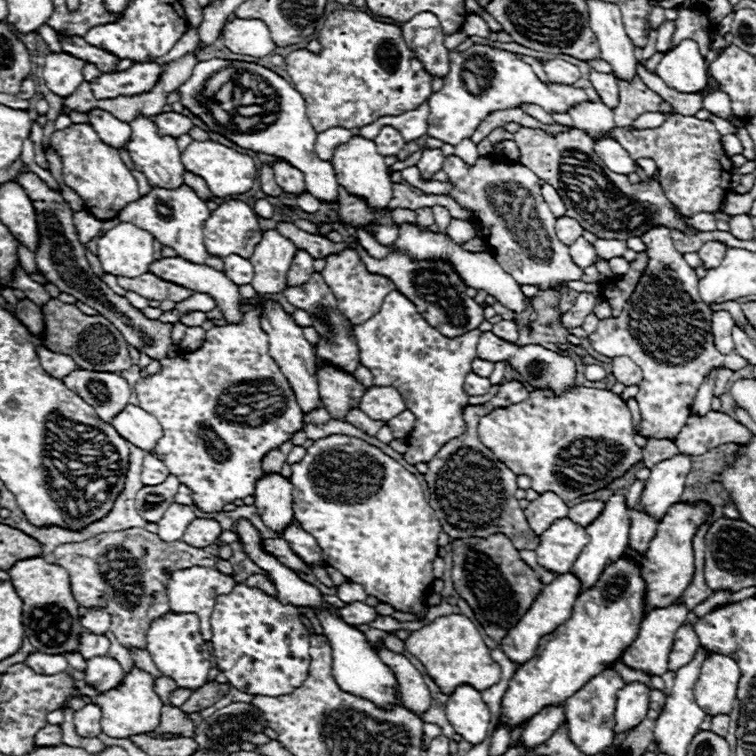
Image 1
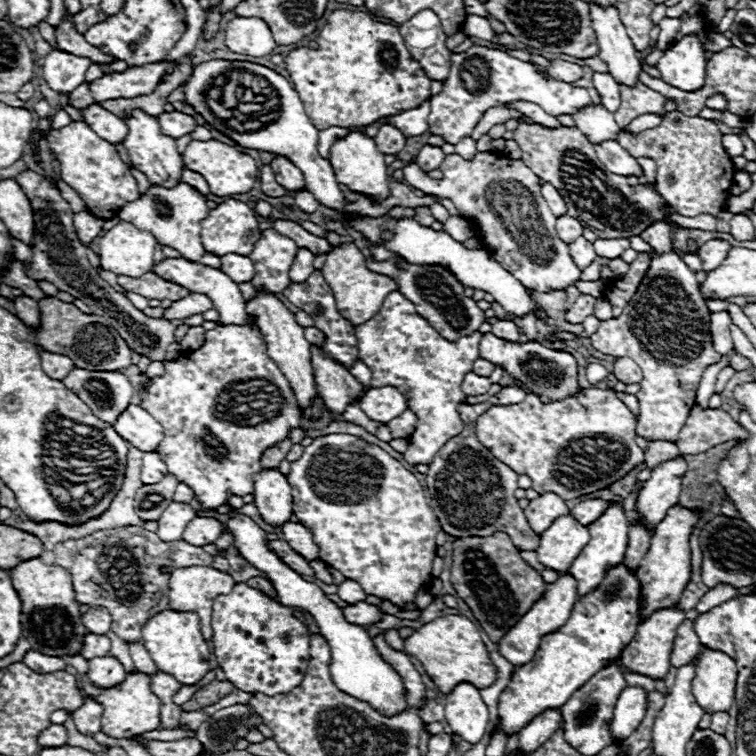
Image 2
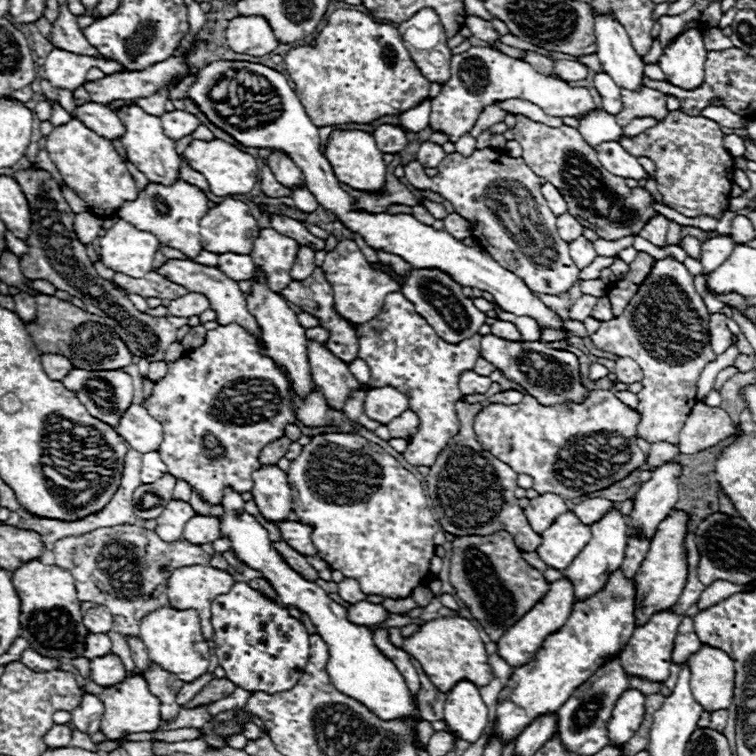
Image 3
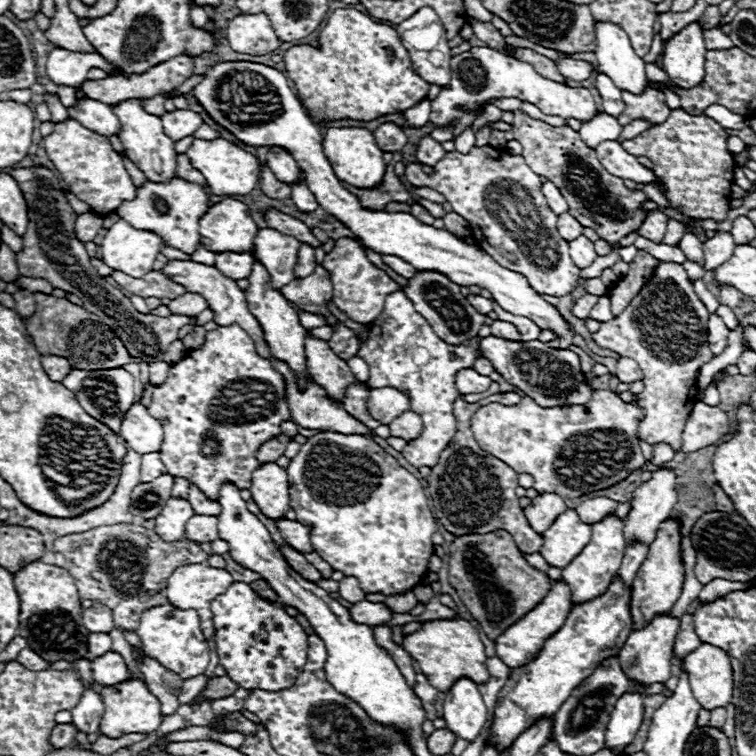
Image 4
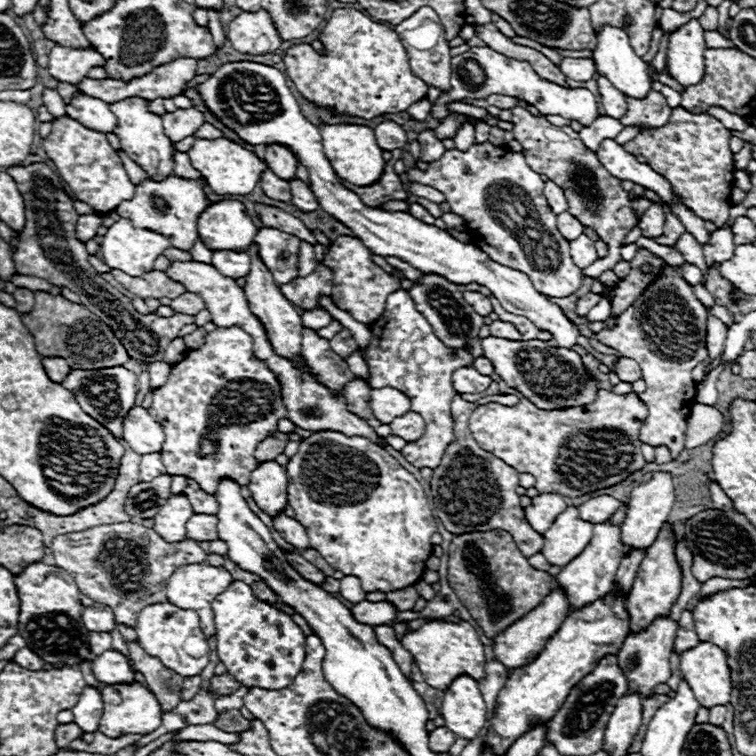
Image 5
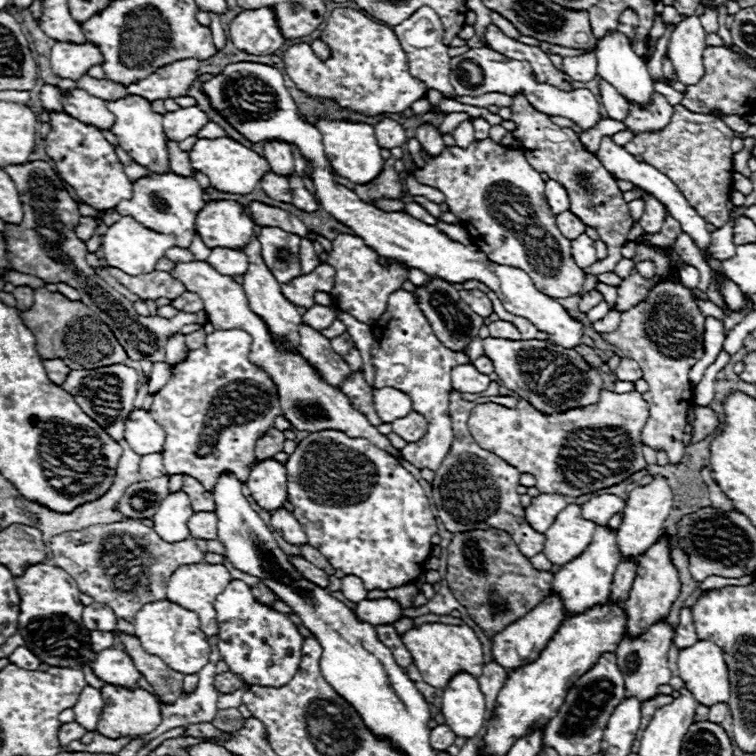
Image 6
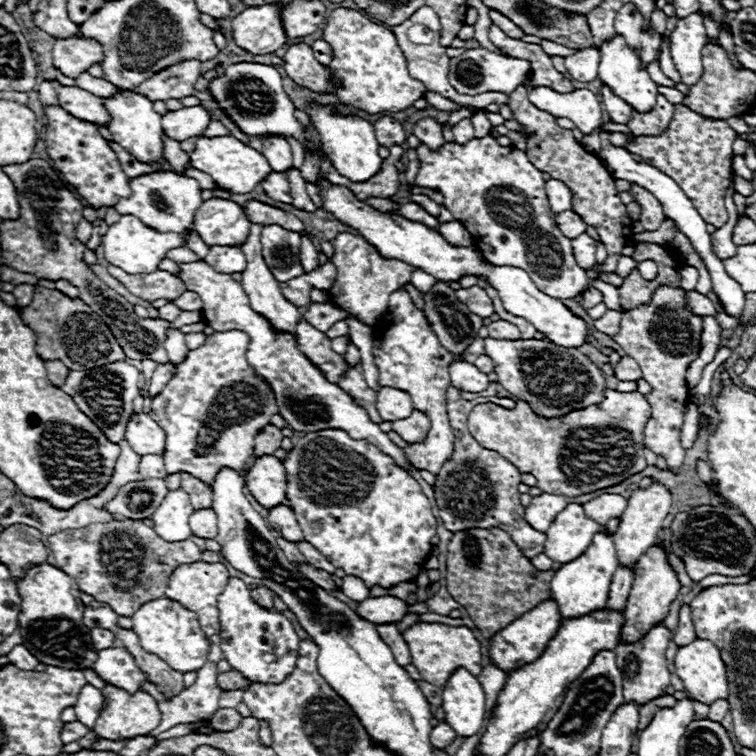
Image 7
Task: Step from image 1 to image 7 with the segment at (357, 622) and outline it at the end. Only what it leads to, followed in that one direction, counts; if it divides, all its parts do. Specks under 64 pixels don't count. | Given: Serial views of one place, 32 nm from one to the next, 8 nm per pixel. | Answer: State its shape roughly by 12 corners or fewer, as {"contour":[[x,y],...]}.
{"contour":[[396,596],[366,598],[356,610],[374,624],[402,620],[408,604]]}

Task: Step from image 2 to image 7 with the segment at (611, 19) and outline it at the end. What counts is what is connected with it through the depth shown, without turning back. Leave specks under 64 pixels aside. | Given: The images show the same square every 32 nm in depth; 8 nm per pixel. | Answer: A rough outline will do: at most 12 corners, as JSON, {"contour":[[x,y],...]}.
{"contour":[[622,36],[600,46],[598,78],[632,110],[650,112],[658,86]]}

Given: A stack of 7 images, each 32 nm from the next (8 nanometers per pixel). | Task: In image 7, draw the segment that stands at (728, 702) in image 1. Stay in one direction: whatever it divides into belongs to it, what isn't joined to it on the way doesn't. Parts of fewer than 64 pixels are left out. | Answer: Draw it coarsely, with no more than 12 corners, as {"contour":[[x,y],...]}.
{"contour":[[712,642],[678,648],[674,668],[694,700],[728,696],[726,666]]}

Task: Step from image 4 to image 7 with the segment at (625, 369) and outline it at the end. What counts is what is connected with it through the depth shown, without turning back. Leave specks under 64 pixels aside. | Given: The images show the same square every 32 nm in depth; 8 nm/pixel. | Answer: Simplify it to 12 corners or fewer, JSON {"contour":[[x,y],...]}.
{"contour":[[622,356],[616,364],[618,380],[640,380],[642,370],[634,358]]}

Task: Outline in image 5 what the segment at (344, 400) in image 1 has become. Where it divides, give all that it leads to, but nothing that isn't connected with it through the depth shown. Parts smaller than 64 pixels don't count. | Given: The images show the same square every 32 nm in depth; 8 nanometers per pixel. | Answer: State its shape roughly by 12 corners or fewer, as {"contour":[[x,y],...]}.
{"contour":[[302,328],[302,356],[334,392],[354,378],[344,358],[312,328]]}

